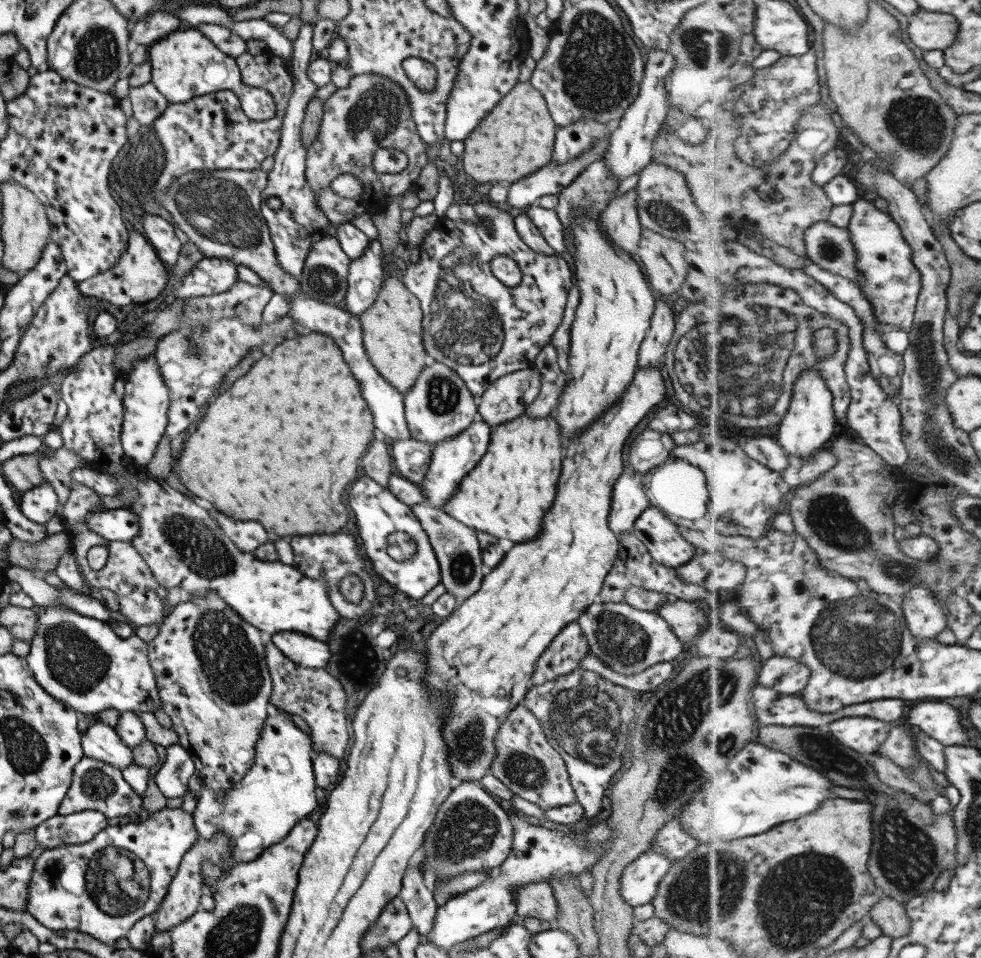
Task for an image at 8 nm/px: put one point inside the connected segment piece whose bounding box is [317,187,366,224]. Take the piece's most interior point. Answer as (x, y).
(337, 209)

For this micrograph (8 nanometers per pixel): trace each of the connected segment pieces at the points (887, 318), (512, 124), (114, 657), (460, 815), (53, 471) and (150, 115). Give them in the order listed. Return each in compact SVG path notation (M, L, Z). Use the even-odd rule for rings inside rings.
M859 198L854 203L848 230L858 255L858 281L864 296L874 307L875 317L885 324L895 324L910 333L914 327L923 282L920 270L913 263L912 248L905 241L900 225L891 214L881 211L872 201Z
M528 81L515 83L489 112L489 116L485 116L477 124L477 128L463 140L465 150L458 161L459 174L463 174L465 170L465 174L469 174L475 183L508 185L545 166L551 156L555 132L555 124L551 122L545 106L541 93Z
M37 606L37 630L25 656L27 668L33 680L55 700L69 706L75 713L93 719L103 710L115 709L119 713L154 712L160 709L161 700L157 692L155 674L149 666L146 643L132 634L129 638L117 636L108 622L81 616L63 606Z
M461 782L457 788L450 791L447 798L439 805L435 813L435 819L425 831L422 840L425 858L419 864L421 866L421 878L430 891L437 882L451 880L465 872L479 872L481 870L496 869L509 855L512 848L513 828L508 812L499 806L499 803L476 782Z
M62 446L54 450L51 458L43 458L39 460L39 470L44 478L51 484L58 498L56 504L56 515L63 513L63 506L66 504L67 496L69 496L69 486L71 486L72 478L69 471L79 467L85 467L85 460L81 460L79 456L75 456L73 452L65 450Z
M151 81L128 90L128 97L131 103L132 116L141 128L152 124L155 117L158 117L168 102L157 92Z

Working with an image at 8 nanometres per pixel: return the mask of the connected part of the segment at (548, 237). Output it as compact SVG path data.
M536 203L528 206L524 214L533 222L533 226L539 230L541 237L555 254L566 250L562 238L561 222L554 209L541 208Z

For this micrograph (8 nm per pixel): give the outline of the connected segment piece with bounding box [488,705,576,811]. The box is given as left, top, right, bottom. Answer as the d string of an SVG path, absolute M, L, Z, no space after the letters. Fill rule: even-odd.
M517 705L509 712L495 734L493 745L496 754L488 773L495 776L507 791L536 804L542 811L576 802L563 755L549 746L541 726L524 707Z

